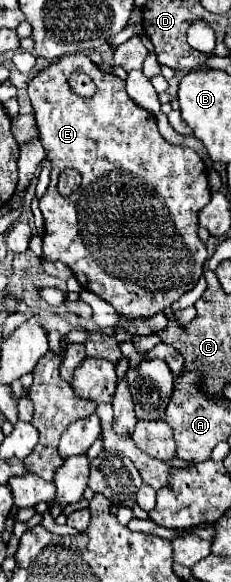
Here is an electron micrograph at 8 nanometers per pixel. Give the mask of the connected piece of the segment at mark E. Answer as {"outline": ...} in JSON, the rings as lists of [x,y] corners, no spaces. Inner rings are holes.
{"outline":[[[63,56],[43,68],[29,82],[29,98],[39,138],[51,162],[51,182],[39,202],[45,218],[43,260],[67,264],[85,290],[95,292],[119,314],[139,318],[163,312],[197,284],[207,260],[205,244],[197,236],[197,212],[211,200],[203,160],[191,148],[169,144],[159,134],[155,116],[129,98],[125,82],[95,66],[89,56]],[[75,70],[85,72],[93,80],[97,88],[93,96],[85,98],[73,92],[69,76]],[[65,168],[75,168],[83,176],[81,186],[67,198],[57,192],[57,178]]]}

